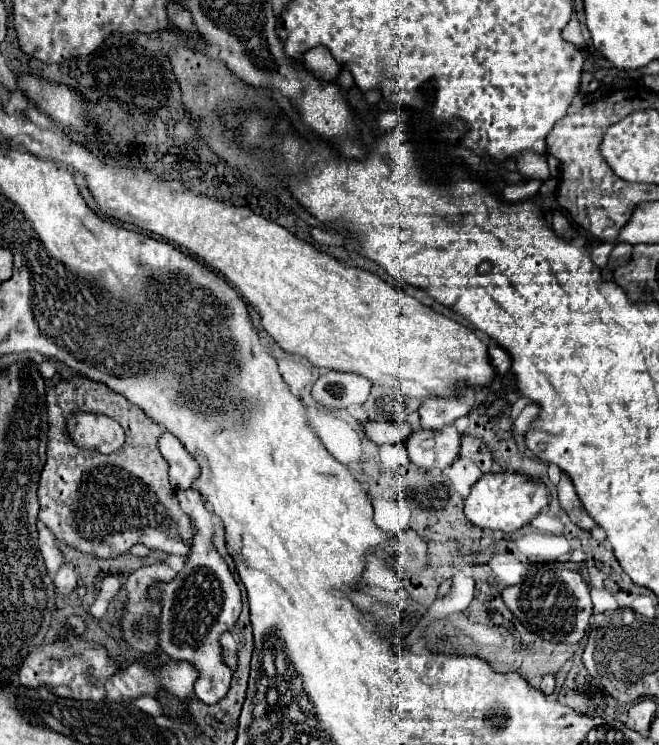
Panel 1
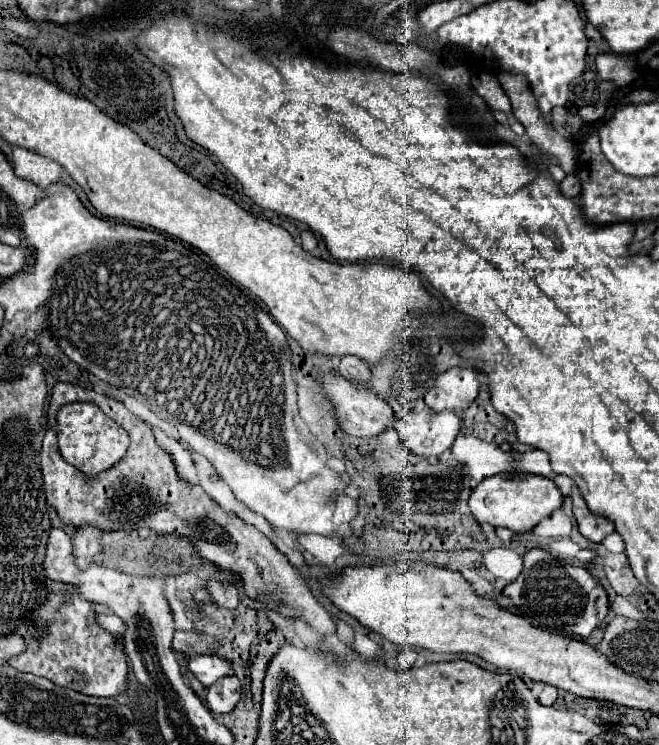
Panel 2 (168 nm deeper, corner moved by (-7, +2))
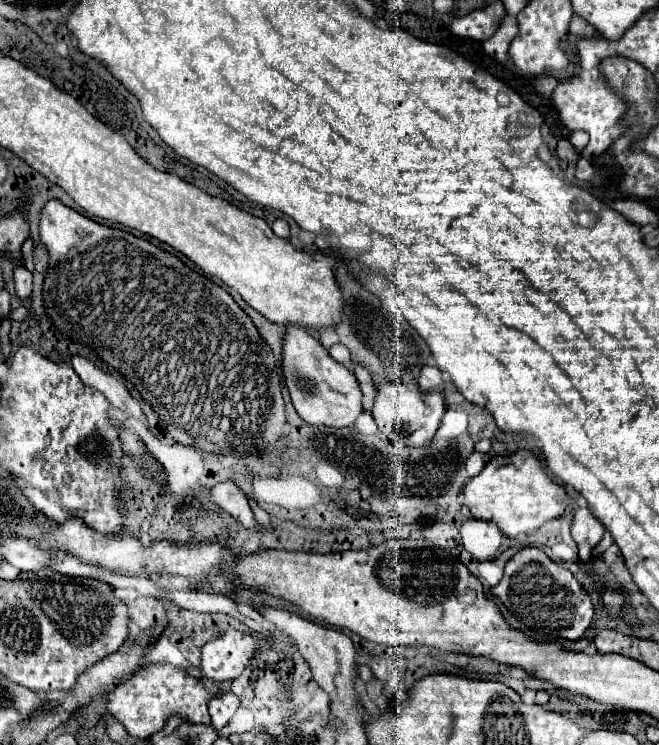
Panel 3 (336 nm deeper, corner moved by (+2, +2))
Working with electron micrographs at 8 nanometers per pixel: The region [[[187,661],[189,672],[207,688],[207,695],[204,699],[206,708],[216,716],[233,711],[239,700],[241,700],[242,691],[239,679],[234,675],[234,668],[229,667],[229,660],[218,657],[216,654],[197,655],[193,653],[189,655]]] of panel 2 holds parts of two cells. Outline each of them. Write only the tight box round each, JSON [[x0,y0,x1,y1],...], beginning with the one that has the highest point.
[[187,654,234,687],[204,674,241,716]]

